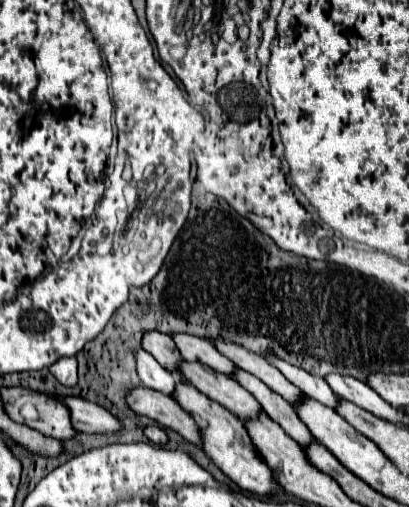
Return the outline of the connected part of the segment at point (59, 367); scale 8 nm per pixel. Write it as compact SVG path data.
M61 358L49 370L63 386L73 387L77 384L77 360L75 358Z

